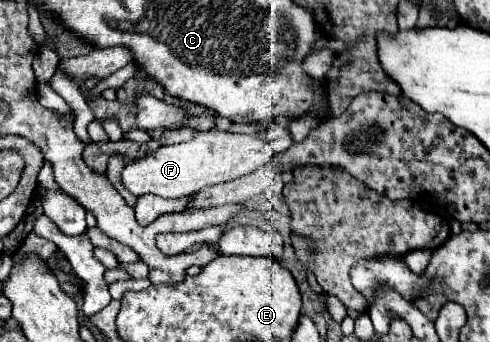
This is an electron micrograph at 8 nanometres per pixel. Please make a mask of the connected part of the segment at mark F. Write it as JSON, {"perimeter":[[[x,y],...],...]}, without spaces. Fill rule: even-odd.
{"perimeter":[[[273,123],[269,129],[265,127],[253,135],[229,133],[219,129],[199,131],[187,143],[163,145],[155,153],[149,153],[147,157],[127,161],[121,171],[121,183],[133,195],[153,193],[165,199],[187,197],[193,191],[201,191],[203,187],[233,181],[237,177],[257,171],[271,161],[274,155],[287,151],[291,145],[293,139],[289,127],[283,123]]]}

